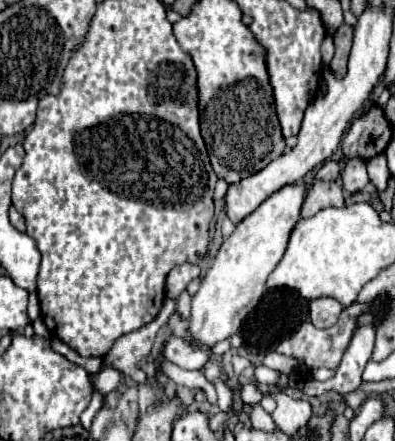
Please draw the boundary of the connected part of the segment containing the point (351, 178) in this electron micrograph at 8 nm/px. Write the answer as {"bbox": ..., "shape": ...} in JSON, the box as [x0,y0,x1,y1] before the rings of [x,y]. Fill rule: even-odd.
{"bbox":[341,159,369,193],"shape":[[[347,159],[345,167],[341,171],[341,181],[343,181],[343,189],[347,189],[349,193],[361,191],[369,183],[369,177],[365,171],[365,161],[363,159]]]}

